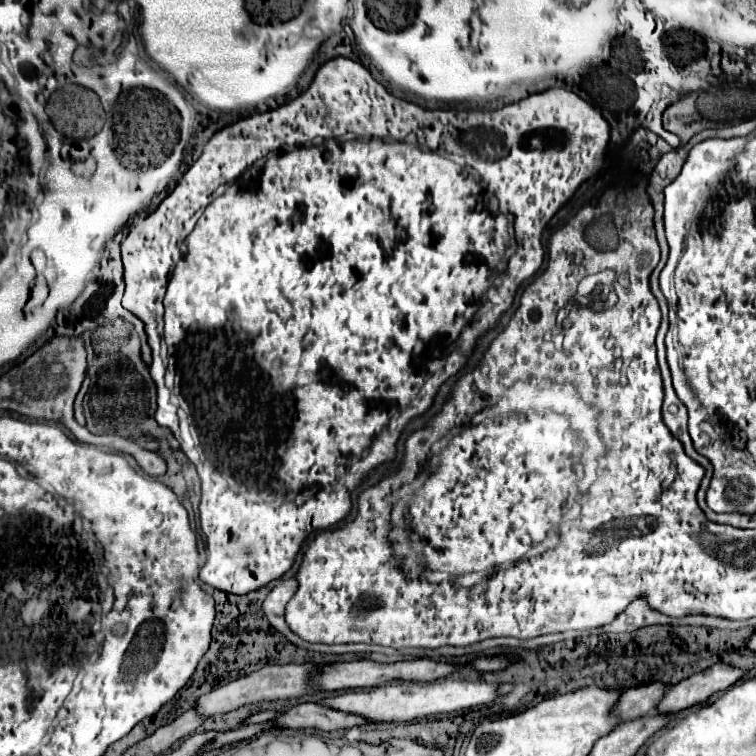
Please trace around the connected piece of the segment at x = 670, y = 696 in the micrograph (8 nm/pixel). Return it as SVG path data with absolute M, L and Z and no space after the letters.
M717 663L709 669L705 669L703 673L691 675L689 679L683 679L677 685L667 687L665 695L657 703L657 713L671 715L671 713L683 711L687 707L693 707L697 703L703 703L713 693L725 691L729 685L733 685L741 677L743 677L741 669L729 667L725 663Z

